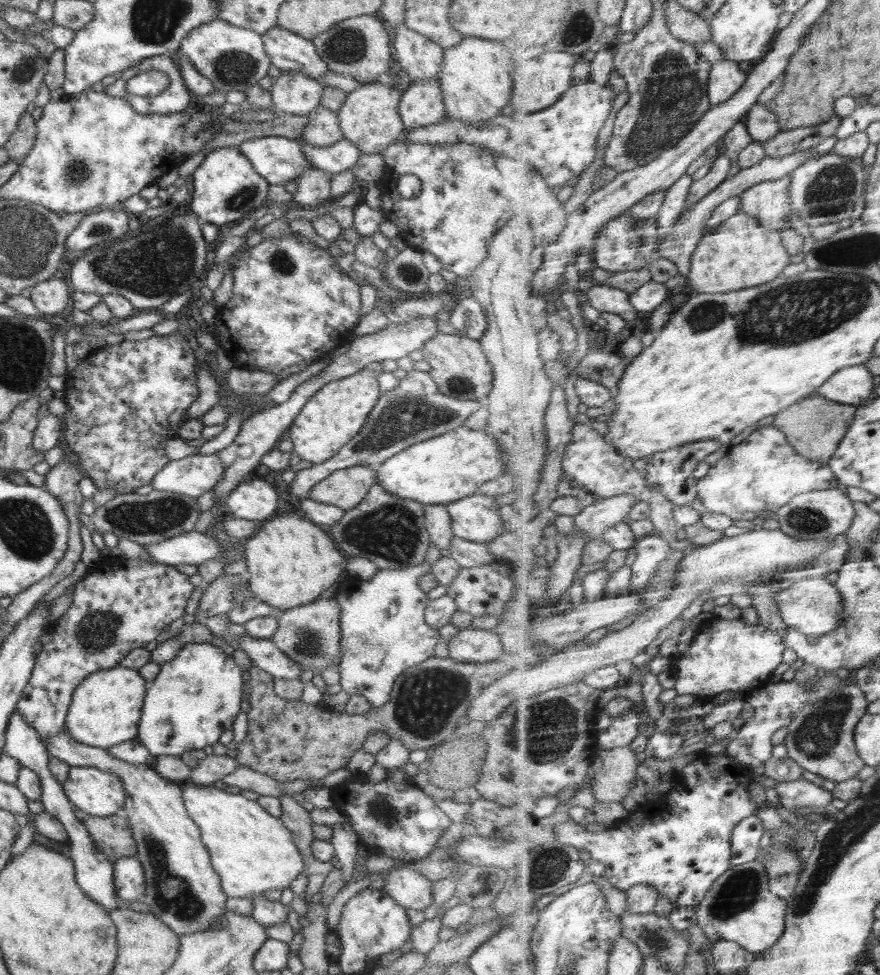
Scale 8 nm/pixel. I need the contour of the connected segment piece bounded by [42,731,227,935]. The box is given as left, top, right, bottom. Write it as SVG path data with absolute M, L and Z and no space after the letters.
M67 731L59 732L54 736L42 740L50 755L59 758L71 767L85 766L96 767L107 773L120 777L125 788L125 803L121 813L128 819L129 829L136 841L137 854L135 857L141 862L146 880L146 891L138 899L142 908L150 910L150 913L164 922L172 932L178 934L194 934L206 931L212 926L218 925L222 915L226 913L227 897L222 892L220 878L212 868L208 849L201 839L198 825L188 816L182 798L182 784L168 781L160 776L150 763L132 764L119 758L114 758L107 748L96 748L78 742Z

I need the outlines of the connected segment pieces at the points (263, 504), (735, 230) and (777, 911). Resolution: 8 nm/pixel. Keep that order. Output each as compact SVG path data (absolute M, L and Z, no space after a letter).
M247 478L224 498L222 506L228 506L236 518L266 521L276 514L278 494L272 484Z
M743 211L726 221L715 233L701 240L693 256L689 289L698 293L725 293L744 290L776 280L792 264L792 254L784 244L783 234L763 225L758 217Z
M758 859L733 865L730 872L716 882L697 909L697 921L702 930L709 934L714 946L722 940L733 941L757 956L780 942L787 930L787 911L788 899L772 891L768 866Z

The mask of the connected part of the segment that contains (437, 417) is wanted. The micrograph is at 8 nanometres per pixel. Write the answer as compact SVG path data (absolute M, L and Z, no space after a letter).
M413 368L399 380L394 390L380 396L358 435L352 438L333 458L313 465L312 468L304 468L296 472L296 478L288 485L290 494L300 499L309 498L314 485L318 485L332 472L338 470L354 466L368 466L377 470L393 454L407 450L411 445L458 430L468 417L484 405L483 401L454 399L440 393L429 373Z

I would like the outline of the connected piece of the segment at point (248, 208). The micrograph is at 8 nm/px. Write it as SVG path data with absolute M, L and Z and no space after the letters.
M238 147L216 148L207 154L192 175L194 193L188 209L217 227L231 226L250 216L267 202L269 182L258 174Z

